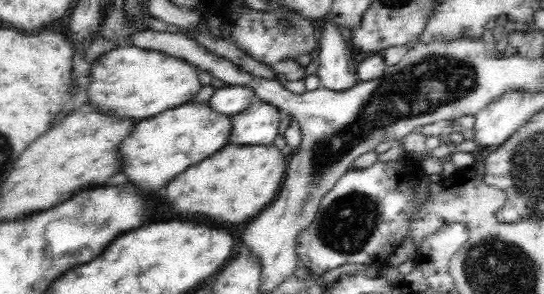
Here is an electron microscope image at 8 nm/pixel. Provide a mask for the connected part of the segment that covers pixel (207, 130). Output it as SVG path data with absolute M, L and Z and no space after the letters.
M193 102L165 110L137 122L130 138L122 146L128 180L144 190L158 190L172 178L188 170L228 145L232 134L232 116L214 111L209 102Z

